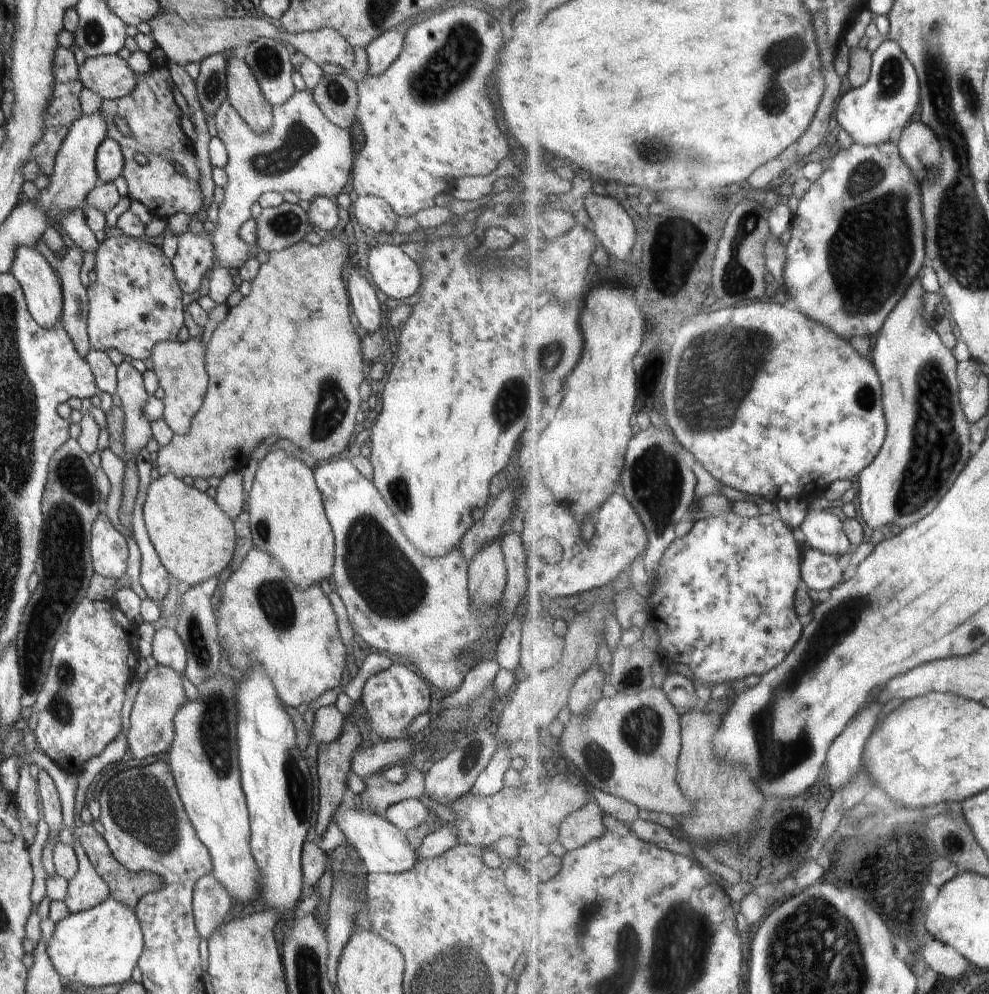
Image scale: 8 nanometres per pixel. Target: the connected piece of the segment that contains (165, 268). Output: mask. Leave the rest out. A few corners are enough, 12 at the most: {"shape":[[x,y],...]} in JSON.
{"shape":[[105,240],[86,287],[92,350],[146,360],[184,325],[160,247]]}

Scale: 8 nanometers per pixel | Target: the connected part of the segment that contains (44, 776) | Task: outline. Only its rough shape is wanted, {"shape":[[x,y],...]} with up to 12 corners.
{"shape":[[39,770],[38,796],[49,838],[63,829],[60,790],[51,775]]}

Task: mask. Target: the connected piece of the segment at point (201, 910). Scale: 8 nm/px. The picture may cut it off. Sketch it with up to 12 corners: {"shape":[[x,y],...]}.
{"shape":[[212,873],[196,881],[193,918],[202,940],[226,920],[233,902]]}

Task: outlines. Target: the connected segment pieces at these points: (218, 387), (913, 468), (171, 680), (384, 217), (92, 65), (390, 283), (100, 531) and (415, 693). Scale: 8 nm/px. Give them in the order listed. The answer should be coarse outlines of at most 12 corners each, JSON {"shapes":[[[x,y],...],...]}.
{"shapes":[[[344,236],[269,252],[208,342],[161,476],[272,436],[352,444],[367,377]],[[916,280],[876,344],[889,422],[867,524],[916,525],[965,472],[954,352]],[[162,664],[140,682],[126,736],[134,758],[167,752],[188,698]],[[359,195],[354,216],[376,234],[396,232],[400,217],[386,200]],[[118,55],[87,57],[84,88],[104,100],[124,97],[136,73]],[[396,245],[368,251],[368,270],[391,303],[422,286],[419,266]],[[99,513],[92,525],[94,572],[121,579],[126,537]],[[404,664],[368,678],[360,702],[382,741],[409,736],[428,682]]]}

